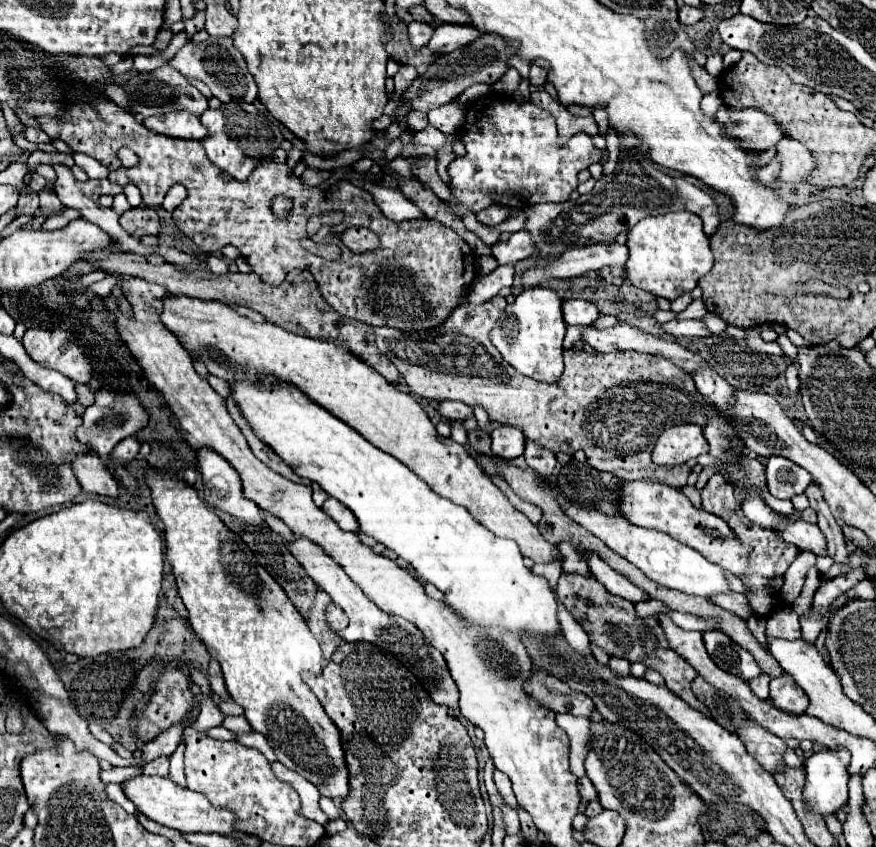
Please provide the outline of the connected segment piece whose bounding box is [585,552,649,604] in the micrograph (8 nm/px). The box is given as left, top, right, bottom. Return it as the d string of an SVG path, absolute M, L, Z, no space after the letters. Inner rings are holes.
M585 552L587 556L587 564L591 574L605 586L607 592L621 596L625 600L629 600L631 604L637 604L641 600L649 600L649 594L641 588L637 588L633 582L629 582L623 574L619 574L617 570L613 570L605 560L601 560L597 554L593 552Z

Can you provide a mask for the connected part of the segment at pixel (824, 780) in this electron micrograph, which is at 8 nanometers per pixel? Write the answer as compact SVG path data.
M825 748L805 760L805 802L813 812L827 816L847 804L849 760L847 748Z

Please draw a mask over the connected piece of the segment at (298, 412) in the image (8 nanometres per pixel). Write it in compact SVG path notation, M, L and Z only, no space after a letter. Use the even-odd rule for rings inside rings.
M269 374L263 382L229 382L231 398L239 412L251 424L253 434L265 442L295 474L317 482L329 496L343 502L359 520L359 530L373 536L377 542L393 550L401 560L413 564L417 578L425 584L435 584L445 592L449 606L471 622L471 626L503 626L507 632L519 638L523 630L537 634L561 632L557 620L557 602L545 578L531 574L523 564L519 546L513 540L499 538L481 524L475 524L473 516L463 508L437 496L417 474L413 474L397 458L383 454L371 442L367 442L343 420L335 418L329 410L321 408L297 386L279 380Z

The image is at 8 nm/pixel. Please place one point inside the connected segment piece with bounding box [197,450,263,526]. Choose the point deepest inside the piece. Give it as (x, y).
(222, 485)

